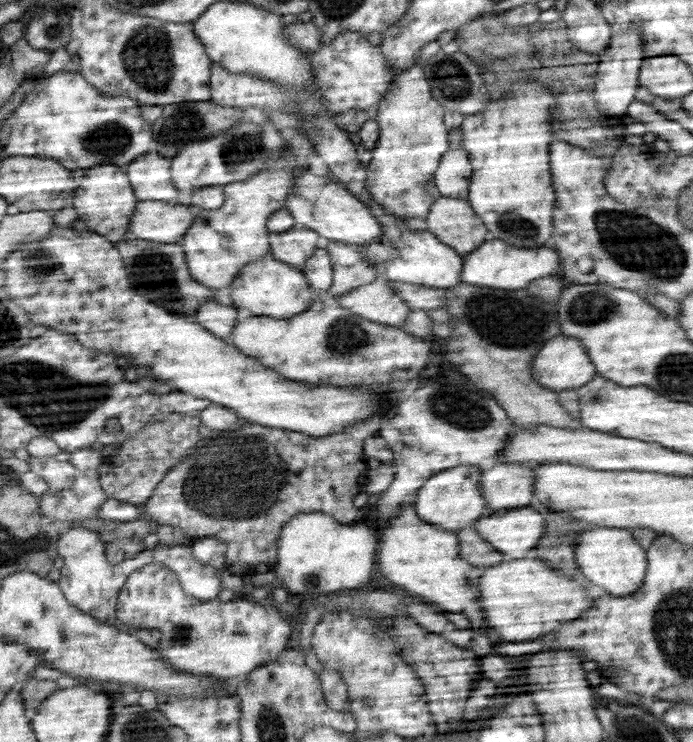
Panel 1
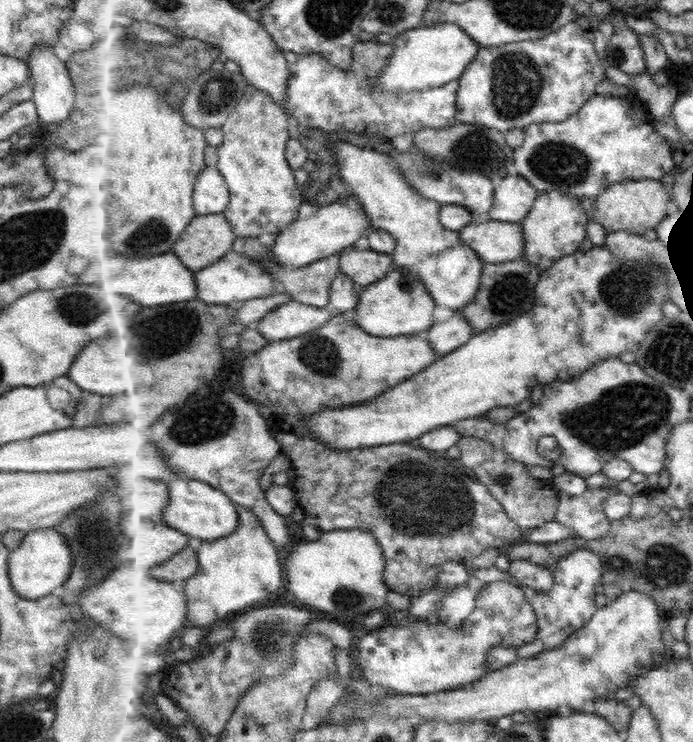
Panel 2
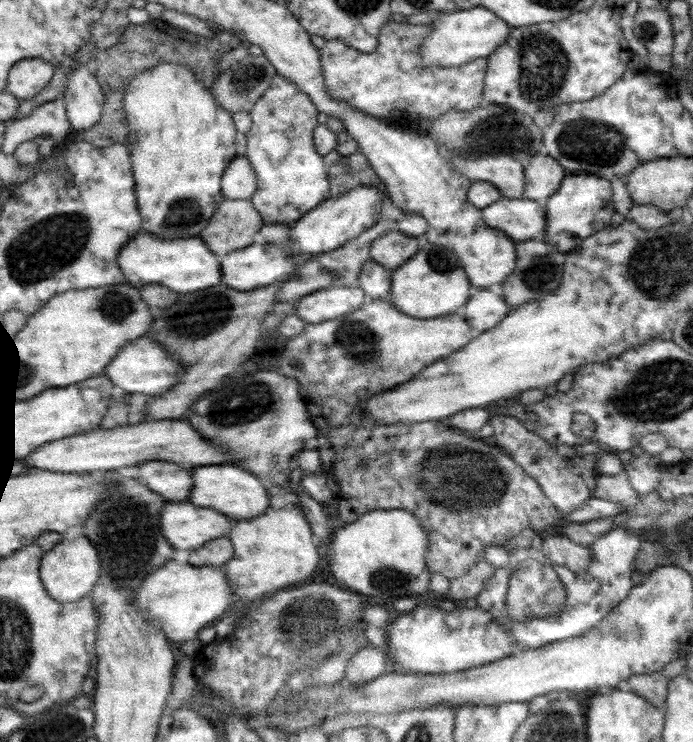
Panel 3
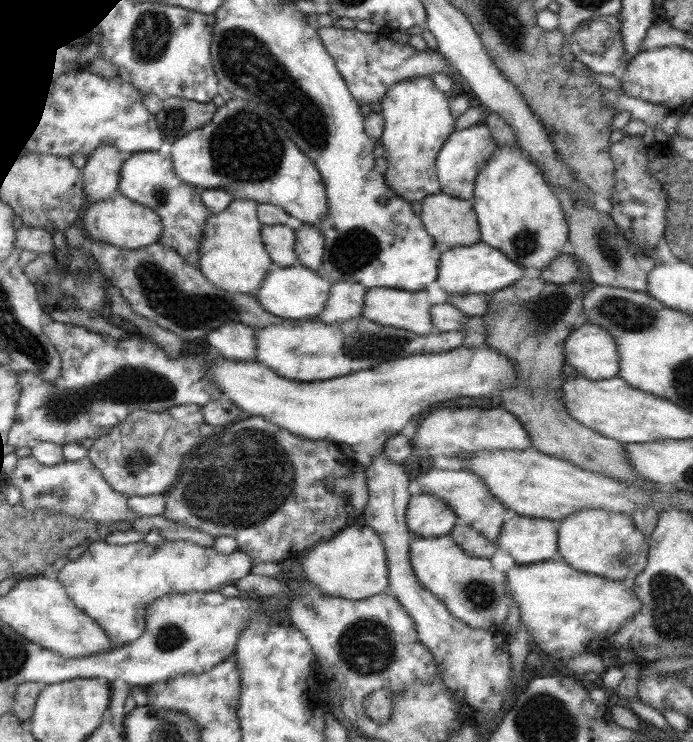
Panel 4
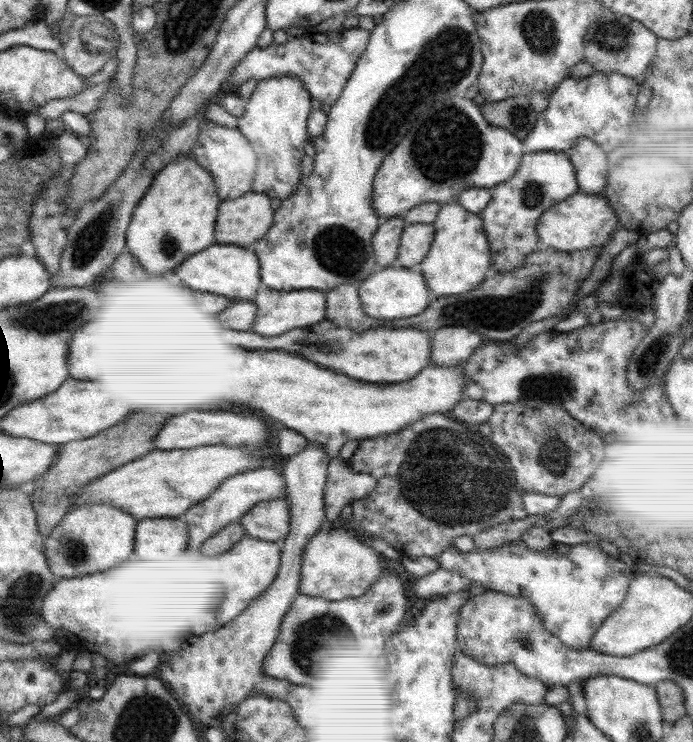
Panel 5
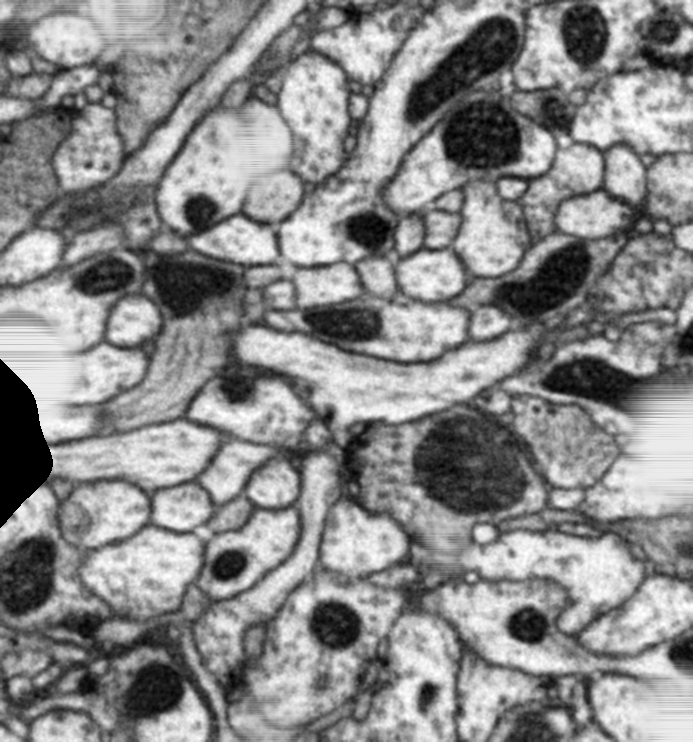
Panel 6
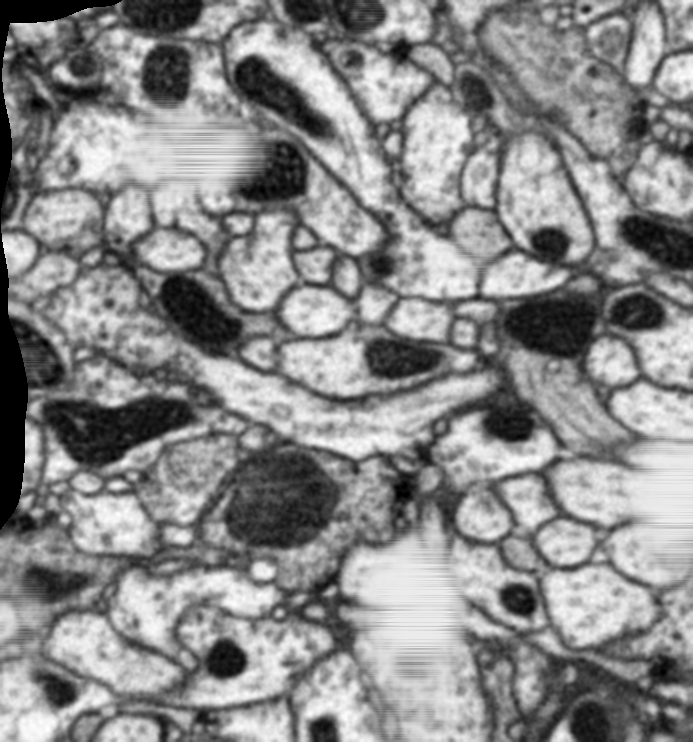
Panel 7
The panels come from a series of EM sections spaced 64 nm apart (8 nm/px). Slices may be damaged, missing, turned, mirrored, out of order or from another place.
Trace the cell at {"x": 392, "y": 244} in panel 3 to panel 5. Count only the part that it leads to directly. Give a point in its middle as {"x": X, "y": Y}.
{"x": 414, "y": 243}

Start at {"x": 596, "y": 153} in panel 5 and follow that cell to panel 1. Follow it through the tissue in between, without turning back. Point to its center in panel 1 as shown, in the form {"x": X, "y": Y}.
{"x": 105, "y": 201}

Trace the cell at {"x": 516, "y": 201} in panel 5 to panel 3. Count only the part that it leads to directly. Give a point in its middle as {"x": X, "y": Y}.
{"x": 542, "y": 175}

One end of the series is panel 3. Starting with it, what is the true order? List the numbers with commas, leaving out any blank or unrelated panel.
3, 2, 1, 7, 6, 4, 5

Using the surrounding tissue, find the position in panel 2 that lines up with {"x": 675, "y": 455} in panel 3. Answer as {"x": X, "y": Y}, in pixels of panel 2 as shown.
{"x": 641, "y": 479}

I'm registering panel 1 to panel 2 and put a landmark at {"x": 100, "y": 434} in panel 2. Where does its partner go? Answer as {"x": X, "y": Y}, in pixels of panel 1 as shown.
{"x": 558, "y": 433}

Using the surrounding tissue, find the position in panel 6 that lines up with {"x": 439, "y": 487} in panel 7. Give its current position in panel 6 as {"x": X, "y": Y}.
{"x": 312, "y": 450}

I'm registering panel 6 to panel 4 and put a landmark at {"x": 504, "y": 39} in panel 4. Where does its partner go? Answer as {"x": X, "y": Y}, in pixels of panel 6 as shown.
{"x": 230, "y": 11}

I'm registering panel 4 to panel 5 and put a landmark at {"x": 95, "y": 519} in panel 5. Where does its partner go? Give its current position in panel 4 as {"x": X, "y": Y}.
{"x": 597, "y": 519}

